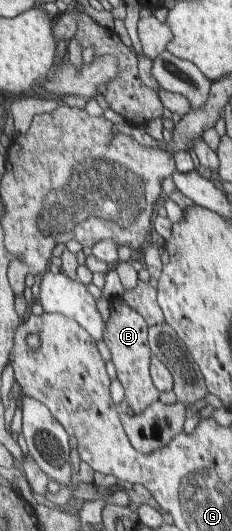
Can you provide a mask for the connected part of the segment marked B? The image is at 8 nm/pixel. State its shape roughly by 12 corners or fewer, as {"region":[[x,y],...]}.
{"region":[[110,299],[103,341],[123,405],[141,413],[160,399],[150,373],[149,325]]}

